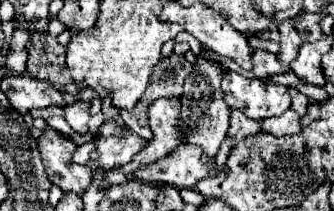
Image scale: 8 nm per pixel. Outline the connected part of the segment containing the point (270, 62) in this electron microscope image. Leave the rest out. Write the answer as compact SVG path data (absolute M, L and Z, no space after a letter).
M260 49L255 50L253 53L253 68L250 71L242 69L232 59L224 59L220 55L218 55L218 59L224 61L224 65L228 65L228 69L232 69L232 71L248 79L265 78L270 75L291 71L290 68L281 65L277 55Z

